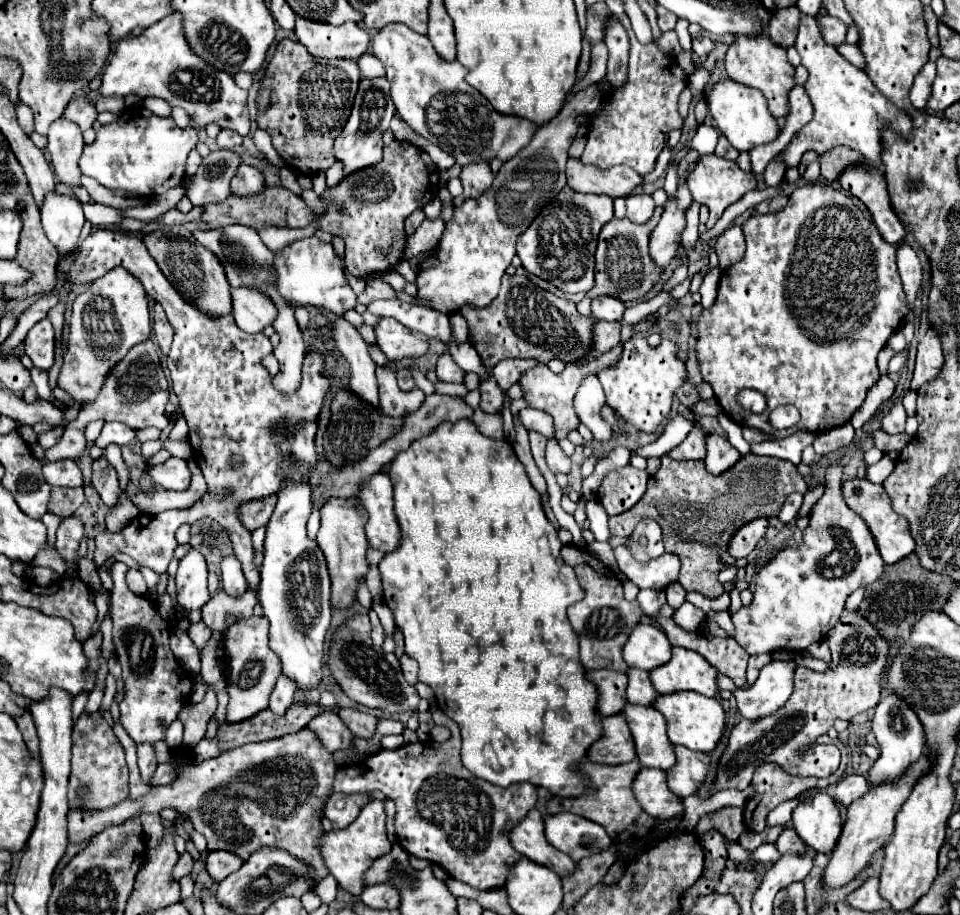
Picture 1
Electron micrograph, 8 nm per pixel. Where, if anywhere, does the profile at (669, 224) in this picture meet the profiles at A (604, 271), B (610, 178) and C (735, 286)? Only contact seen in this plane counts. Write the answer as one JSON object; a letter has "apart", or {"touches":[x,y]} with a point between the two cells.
{"A":{"touches":[649,240]},"B":"apart","C":"apart"}

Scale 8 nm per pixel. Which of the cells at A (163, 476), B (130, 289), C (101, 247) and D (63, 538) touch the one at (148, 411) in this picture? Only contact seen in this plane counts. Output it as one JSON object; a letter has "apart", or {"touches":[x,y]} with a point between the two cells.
{"A":"apart","B":{"touches":[105,381]},"C":{"touches":[168,378]},"D":"apart"}

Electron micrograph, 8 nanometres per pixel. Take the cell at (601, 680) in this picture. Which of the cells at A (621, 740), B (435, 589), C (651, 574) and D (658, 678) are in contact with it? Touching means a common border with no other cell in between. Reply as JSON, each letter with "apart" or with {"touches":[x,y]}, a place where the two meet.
{"A":{"touches":[610,715]},"B":{"touches":[597,691]},"C":"apart","D":"apart"}

